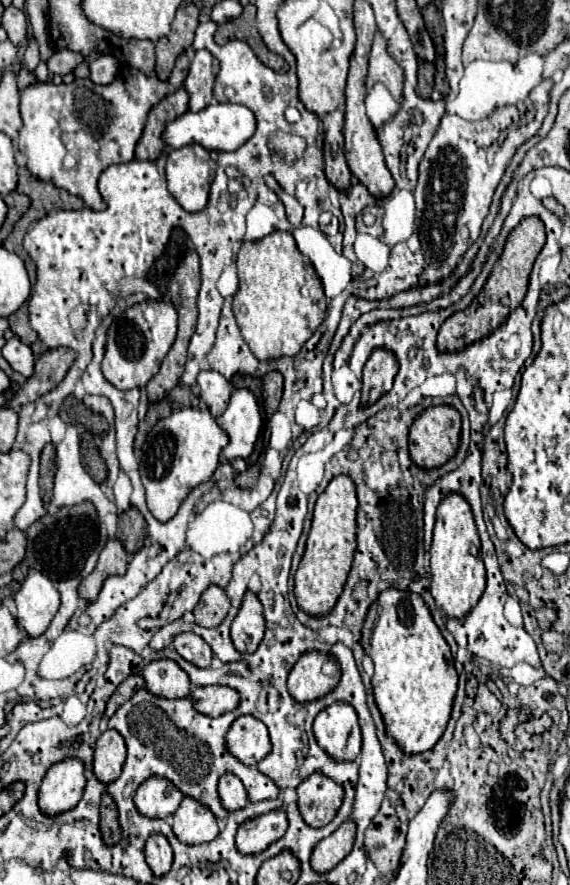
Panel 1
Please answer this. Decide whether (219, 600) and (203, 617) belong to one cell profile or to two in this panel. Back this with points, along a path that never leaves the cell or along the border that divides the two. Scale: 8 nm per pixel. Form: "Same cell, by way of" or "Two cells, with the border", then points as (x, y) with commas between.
Same cell, by way of (210, 609)

